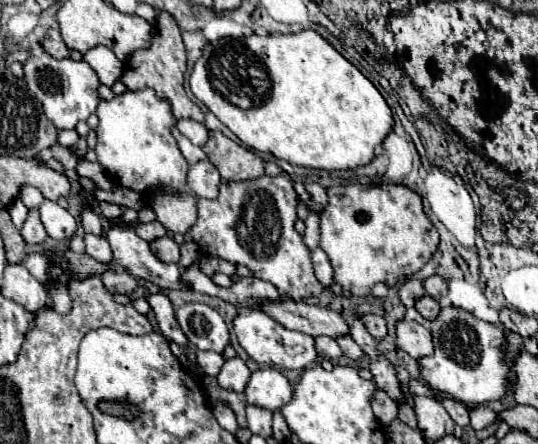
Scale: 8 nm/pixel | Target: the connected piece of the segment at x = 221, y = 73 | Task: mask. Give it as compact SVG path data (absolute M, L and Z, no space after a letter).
M313 29L289 35L251 35L207 43L201 59L191 71L189 87L193 95L247 147L269 151L277 159L285 159L299 167L339 171L367 165L385 135L393 129L393 115L383 95L355 65L341 57L335 47Z

